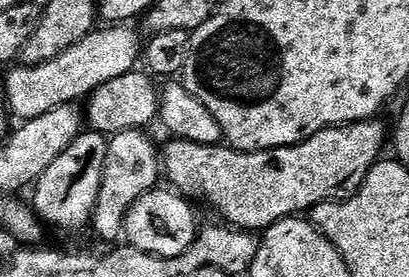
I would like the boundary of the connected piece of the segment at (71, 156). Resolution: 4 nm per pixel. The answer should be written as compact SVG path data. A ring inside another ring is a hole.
M92 130L82 131L81 135L47 166L47 170L38 178L32 207L38 217L46 225L62 228L65 232L77 232L80 228L88 229L93 219L95 204L99 198L99 186L103 182L103 170L107 162L109 140L100 132Z

